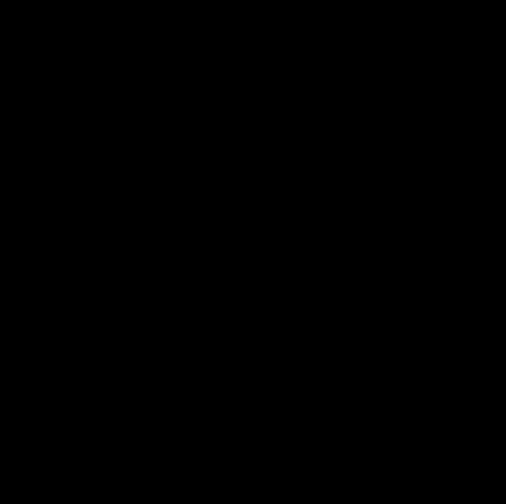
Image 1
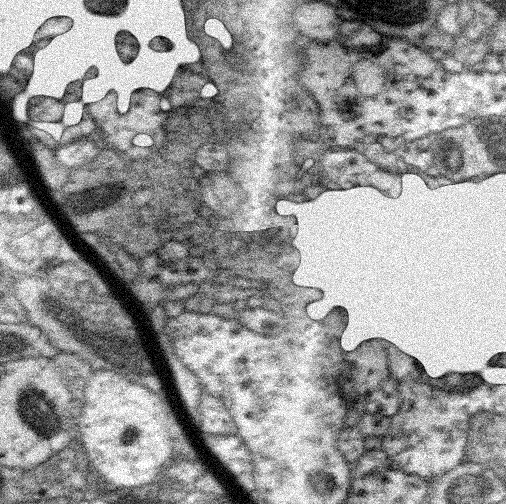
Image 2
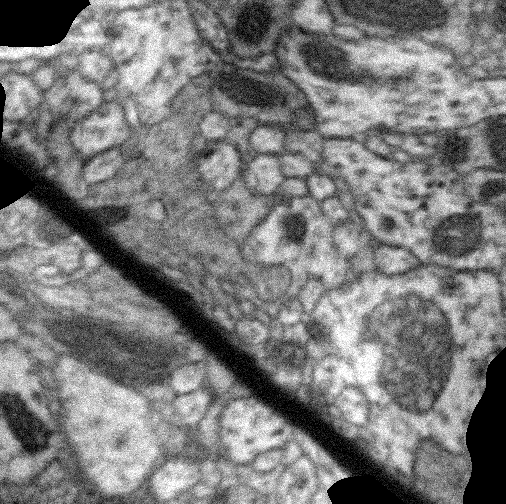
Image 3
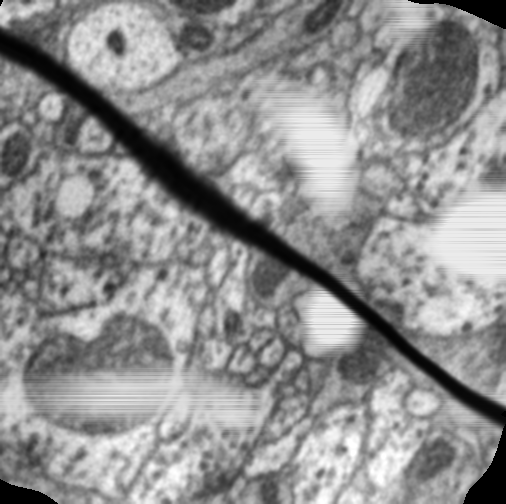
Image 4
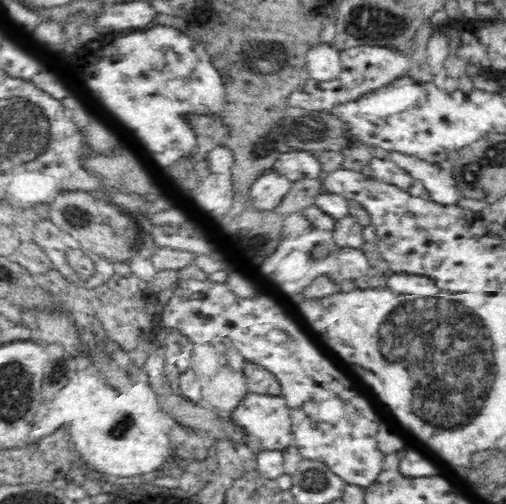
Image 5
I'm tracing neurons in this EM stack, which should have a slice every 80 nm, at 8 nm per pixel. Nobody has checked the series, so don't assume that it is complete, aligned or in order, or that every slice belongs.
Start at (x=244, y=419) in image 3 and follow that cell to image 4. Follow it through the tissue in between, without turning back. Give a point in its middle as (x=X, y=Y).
(x=96, y=134)

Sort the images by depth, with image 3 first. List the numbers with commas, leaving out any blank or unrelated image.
3, 2, 5, 4

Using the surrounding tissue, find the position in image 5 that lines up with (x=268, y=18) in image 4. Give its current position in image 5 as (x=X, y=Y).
(x=30, y=320)

